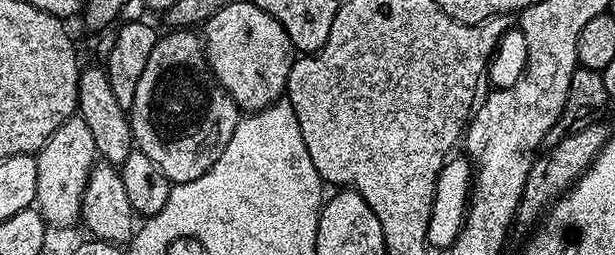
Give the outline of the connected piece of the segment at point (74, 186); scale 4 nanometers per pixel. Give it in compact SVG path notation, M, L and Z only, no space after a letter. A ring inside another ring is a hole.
M78 117L67 119L35 156L38 165L38 193L35 206L40 216L49 228L76 227L80 219L86 181L98 159L94 136L90 133L86 121Z

